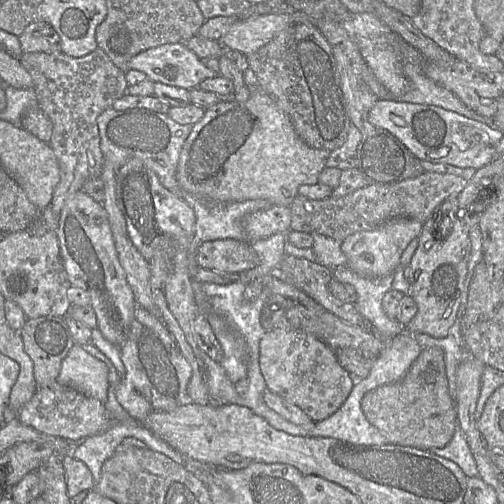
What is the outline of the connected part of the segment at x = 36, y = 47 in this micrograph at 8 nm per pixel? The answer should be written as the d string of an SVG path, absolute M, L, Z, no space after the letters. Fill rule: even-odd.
M43 21L29 24L18 37L23 53L61 52L61 39L53 27Z

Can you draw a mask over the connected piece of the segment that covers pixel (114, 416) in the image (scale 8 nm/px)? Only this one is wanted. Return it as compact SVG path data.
M109 386L107 400L104 406L109 417L110 426L100 434L85 438L83 442L76 447L71 456L82 461L89 468L94 484L98 483L101 478L101 468L103 463L113 455L115 448L127 437L134 437L141 440L151 450L164 454L177 464L183 465L185 463L185 457L168 445L165 441L157 437L144 425L137 422L119 404L115 396L115 388L111 388L111 386Z

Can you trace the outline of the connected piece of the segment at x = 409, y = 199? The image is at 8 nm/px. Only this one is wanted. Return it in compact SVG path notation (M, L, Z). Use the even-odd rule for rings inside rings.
M424 171L419 176L393 184L370 183L345 196L313 200L298 194L289 206L291 230L319 233L342 243L356 232L373 230L394 218L406 217L425 223L437 206L449 196L458 196L467 183L457 175Z

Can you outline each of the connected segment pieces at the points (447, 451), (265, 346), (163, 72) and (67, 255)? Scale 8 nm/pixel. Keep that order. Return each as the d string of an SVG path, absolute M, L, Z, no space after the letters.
M459 425L456 426L453 437L446 446L428 451L453 461L467 477L479 476L472 452Z
M272 328L260 340L259 366L267 389L297 405L314 422L333 415L356 379L339 363L336 351L301 328Z
M168 43L149 48L128 63L129 70L144 72L148 79L191 90L219 74L206 67L185 44Z
M78 190L63 206L55 233L70 285L88 293L98 330L119 348L128 337L138 304L120 264L103 205Z

